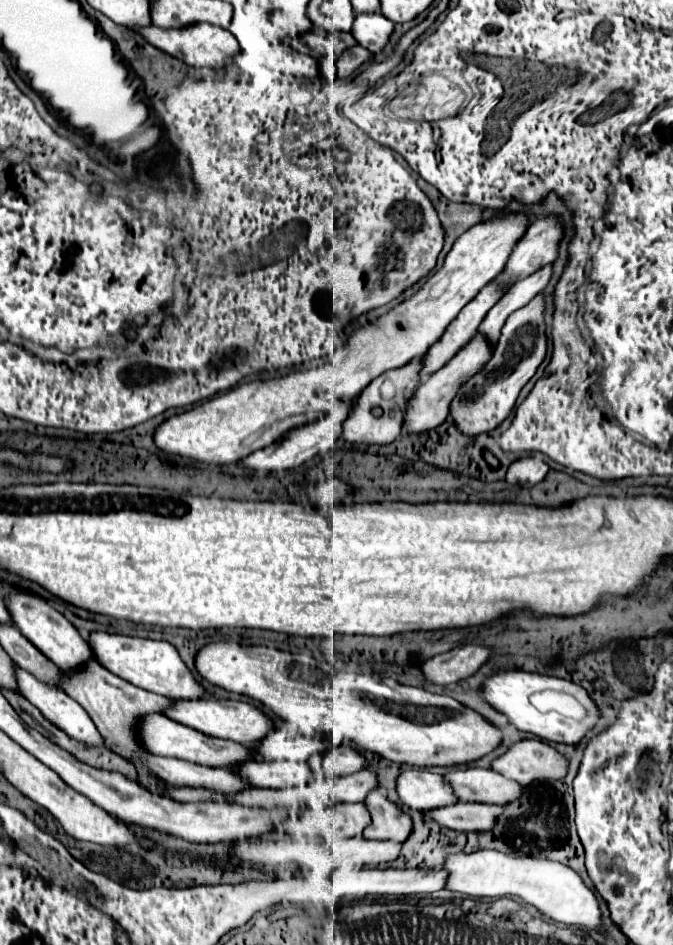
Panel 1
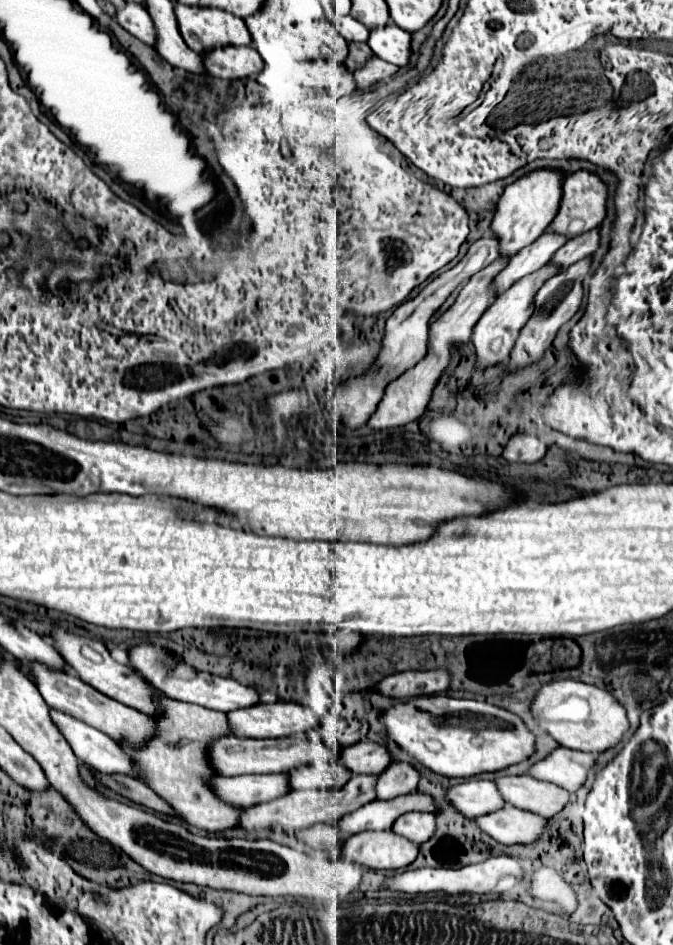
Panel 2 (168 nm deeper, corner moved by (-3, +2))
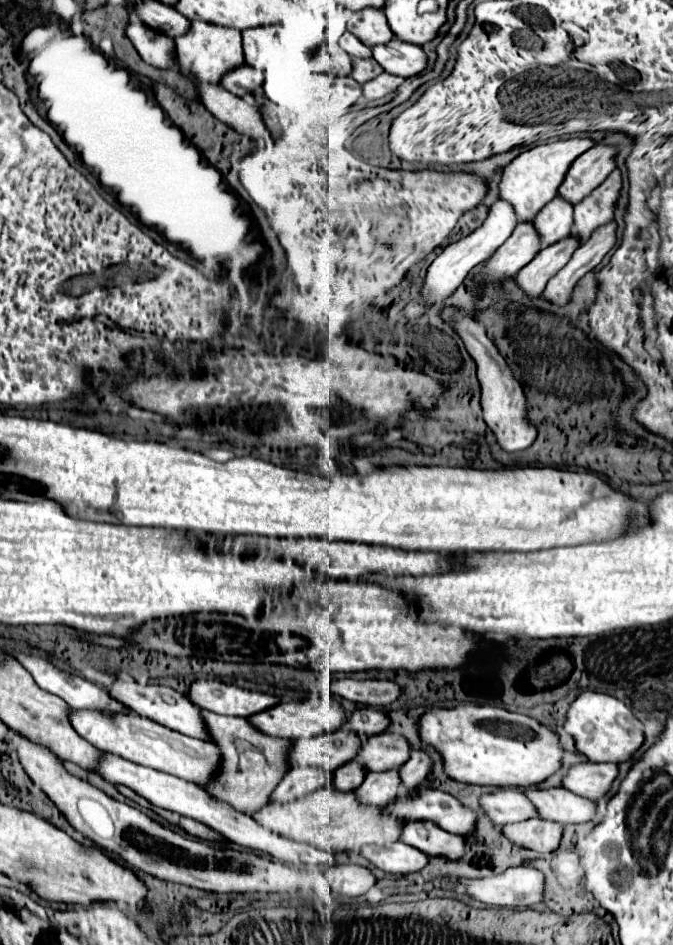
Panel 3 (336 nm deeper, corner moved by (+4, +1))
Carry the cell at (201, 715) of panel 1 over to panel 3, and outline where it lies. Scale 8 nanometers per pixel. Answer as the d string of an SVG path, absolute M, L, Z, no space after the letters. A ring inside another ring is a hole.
M324 695L324 701L318 697L318 699L280 703L272 709L258 713L258 715L252 715L250 723L254 723L254 727L258 727L262 733L268 733L268 735L274 735L274 737L300 739L300 737L316 737L316 735L322 735L322 733L338 731L346 723L346 717L344 717L342 705L332 695Z

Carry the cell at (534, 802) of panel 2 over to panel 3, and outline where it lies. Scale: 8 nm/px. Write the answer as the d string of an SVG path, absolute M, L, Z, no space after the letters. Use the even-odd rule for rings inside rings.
M564 787L560 789L528 789L524 791L538 807L540 817L562 825L588 823L598 815L598 805L586 797L580 797Z

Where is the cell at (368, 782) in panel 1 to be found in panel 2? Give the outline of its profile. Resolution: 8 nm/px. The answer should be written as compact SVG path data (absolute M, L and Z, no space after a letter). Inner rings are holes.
M407 762L389 764L375 782L375 796L379 800L391 800L397 796L405 796L417 788L419 772Z

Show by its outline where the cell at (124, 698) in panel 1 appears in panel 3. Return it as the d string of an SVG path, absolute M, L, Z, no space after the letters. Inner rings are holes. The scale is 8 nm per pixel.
M202 711L202 715L212 735L212 741L222 751L222 769L218 773L218 781L208 783L208 793L226 801L236 811L242 811L242 813L258 811L264 803L268 803L276 783L280 783L282 775L290 769L288 761L290 761L292 741L270 737L258 731L244 717L226 717L212 711Z

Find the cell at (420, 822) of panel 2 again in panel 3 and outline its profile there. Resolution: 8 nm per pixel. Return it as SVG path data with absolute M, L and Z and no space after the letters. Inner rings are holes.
M412 821L402 831L402 841L410 847L424 851L430 857L444 857L450 861L462 859L466 839L438 827L434 821Z

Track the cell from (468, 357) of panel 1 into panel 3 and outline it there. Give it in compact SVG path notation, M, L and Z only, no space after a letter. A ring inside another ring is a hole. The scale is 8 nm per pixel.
M568 235L566 239L560 239L558 243L552 243L544 247L528 265L524 265L518 271L518 285L530 293L532 297L538 297L548 279L556 275L572 257L572 253L580 247L580 239L576 235Z

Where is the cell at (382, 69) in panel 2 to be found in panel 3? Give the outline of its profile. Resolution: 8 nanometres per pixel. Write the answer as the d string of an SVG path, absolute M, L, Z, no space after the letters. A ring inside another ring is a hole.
M382 73L382 75L378 75L376 79L372 79L372 81L368 81L368 83L362 85L362 89L364 89L364 99L366 99L366 101L380 99L380 97L384 97L384 95L396 91L402 83L404 83L402 77L394 77L394 75L390 75L390 73Z

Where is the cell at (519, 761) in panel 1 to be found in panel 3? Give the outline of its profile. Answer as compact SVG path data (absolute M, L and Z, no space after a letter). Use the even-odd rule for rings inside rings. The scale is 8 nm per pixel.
M580 763L570 769L564 779L564 787L576 795L598 801L604 797L618 775L616 763Z

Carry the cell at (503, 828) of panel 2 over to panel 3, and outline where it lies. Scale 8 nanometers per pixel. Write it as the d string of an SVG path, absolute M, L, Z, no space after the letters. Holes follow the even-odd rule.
M528 819L524 823L504 825L502 831L514 843L540 853L556 851L564 835L564 827L560 823L552 823L544 819Z

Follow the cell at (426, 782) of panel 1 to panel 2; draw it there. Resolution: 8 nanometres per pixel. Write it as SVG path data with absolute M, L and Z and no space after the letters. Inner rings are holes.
M469 778L467 782L449 786L445 790L445 798L457 808L459 814L467 818L489 814L491 810L499 810L505 806L501 794L497 794L495 790L495 784L491 780L477 778Z

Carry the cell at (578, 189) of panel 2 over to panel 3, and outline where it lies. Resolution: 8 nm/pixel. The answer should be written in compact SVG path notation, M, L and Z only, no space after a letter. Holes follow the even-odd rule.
M594 145L570 165L558 193L570 203L578 203L584 195L596 189L604 177L610 175L610 171L616 167L616 155L616 147Z

